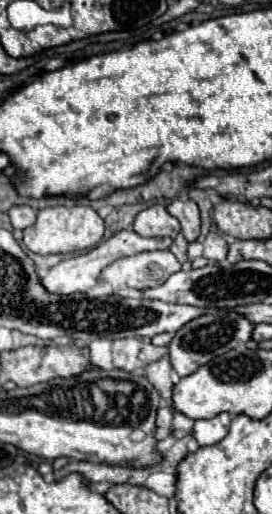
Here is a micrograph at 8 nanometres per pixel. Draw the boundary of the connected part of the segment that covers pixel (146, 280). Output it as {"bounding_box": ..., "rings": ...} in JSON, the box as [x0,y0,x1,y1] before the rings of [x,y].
{"bounding_box":[99,252,181,288],"rings":[[[143,252],[135,256],[121,258],[113,264],[109,264],[101,276],[99,282],[109,282],[111,286],[127,284],[131,288],[155,288],[163,284],[171,274],[181,270],[181,262],[175,258],[173,252]]]}

